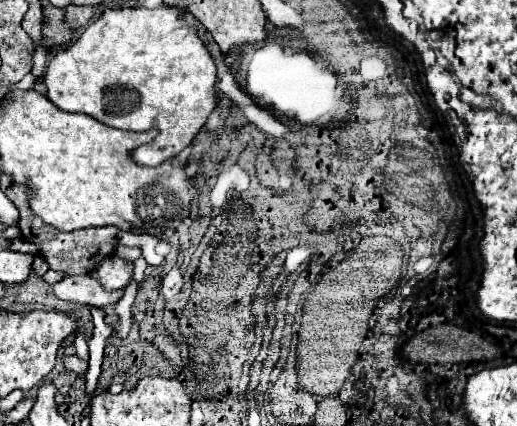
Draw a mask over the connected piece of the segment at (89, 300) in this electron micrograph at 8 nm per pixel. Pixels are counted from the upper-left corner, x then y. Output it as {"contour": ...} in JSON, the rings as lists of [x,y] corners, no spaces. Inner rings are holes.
{"contour":[[[83,274],[83,276],[67,276],[61,282],[57,282],[55,286],[55,294],[61,300],[71,300],[71,302],[83,302],[89,306],[107,306],[107,304],[115,304],[119,302],[119,298],[123,296],[123,288],[121,290],[113,290],[109,292],[105,286],[101,286],[91,274]]]}

